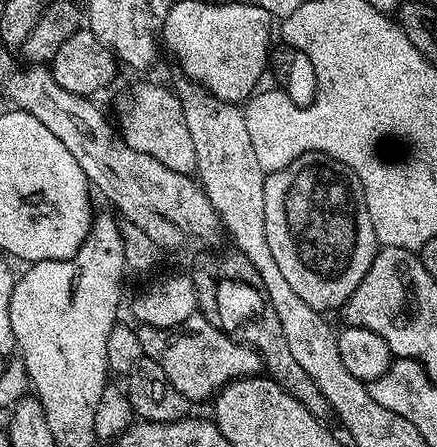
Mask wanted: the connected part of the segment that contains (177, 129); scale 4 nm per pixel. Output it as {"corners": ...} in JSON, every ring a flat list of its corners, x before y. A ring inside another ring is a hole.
{"corners":[[142,87,138,91,138,103,126,103,122,107,121,130,128,146,136,149,136,153,148,153,148,157,154,157,160,165,176,173,193,176,198,170,196,148,183,124,182,103,176,97,166,100,166,91,162,87],[169,123,174,127,166,127]]}

